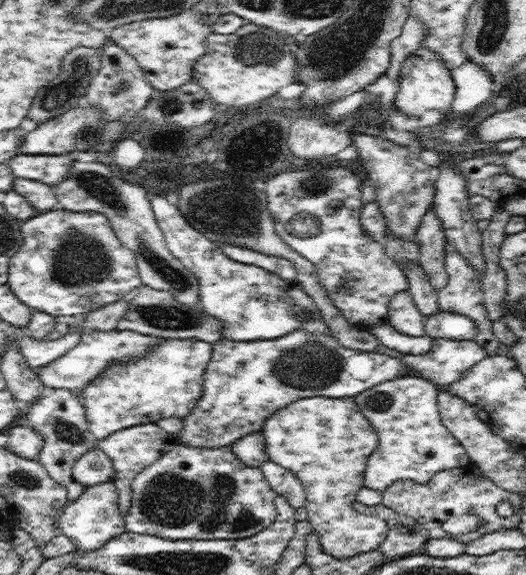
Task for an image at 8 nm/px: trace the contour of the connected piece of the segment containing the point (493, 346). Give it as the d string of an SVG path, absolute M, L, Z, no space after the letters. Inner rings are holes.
M449 251L446 254L445 267L448 282L443 289L438 291L439 310L455 315L465 315L473 320L477 324L477 335L475 335L474 341L485 350L488 357L497 355L500 343L493 334L493 323L487 315L484 293L481 289L481 278L479 278L472 265L469 265L469 262L456 251Z

